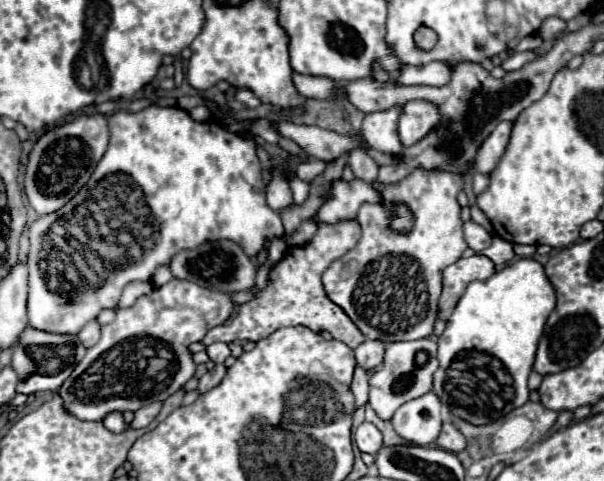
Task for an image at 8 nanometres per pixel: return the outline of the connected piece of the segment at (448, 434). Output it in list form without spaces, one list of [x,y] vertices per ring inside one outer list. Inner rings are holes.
[[[444,422],[436,444],[440,448],[444,448],[444,450],[450,450],[450,452],[462,452],[466,448],[466,438],[464,438],[464,434],[460,430],[454,428],[452,422]]]

